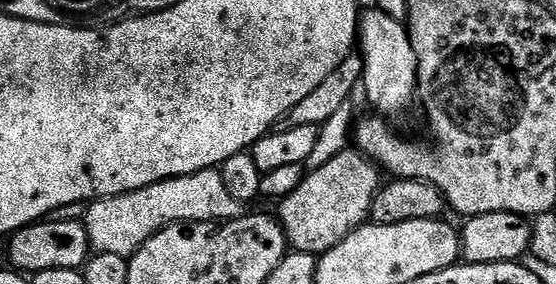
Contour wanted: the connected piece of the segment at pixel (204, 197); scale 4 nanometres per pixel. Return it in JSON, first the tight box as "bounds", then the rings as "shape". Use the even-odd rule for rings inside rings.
{"bounds":[85,168,244,258],"shape":[[[206,168],[197,174],[162,180],[141,190],[126,192],[124,196],[96,198],[87,205],[85,223],[89,242],[95,252],[130,258],[150,236],[156,236],[169,224],[182,224],[193,220],[235,220],[244,215],[244,212],[244,204],[229,198],[222,171],[219,168]]]}

